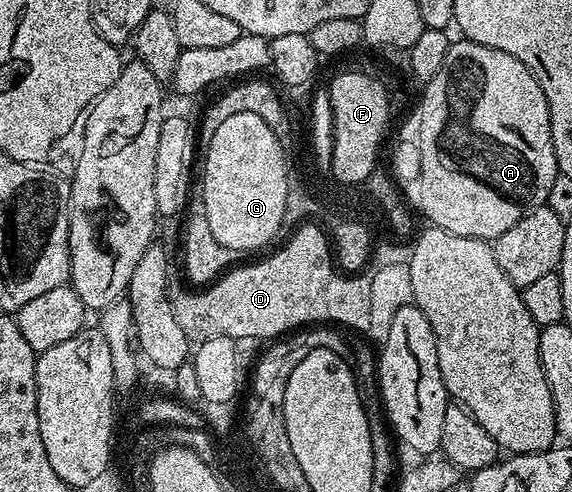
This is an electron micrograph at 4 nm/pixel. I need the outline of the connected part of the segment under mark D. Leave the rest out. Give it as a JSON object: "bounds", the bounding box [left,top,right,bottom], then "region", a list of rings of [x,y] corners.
{"bounds":[170,225,369,344],"region":[[[300,225],[290,235],[292,238],[264,262],[255,262],[252,266],[239,264],[202,288],[187,288],[191,290],[179,290],[176,294],[174,291],[170,295],[173,316],[177,316],[177,324],[181,324],[181,332],[185,332],[188,342],[198,344],[217,336],[233,339],[257,336],[275,340],[308,324],[335,324],[331,322],[340,322],[351,330],[366,332],[369,328],[369,281],[366,277],[348,276],[337,269],[328,235],[315,226]]]}

